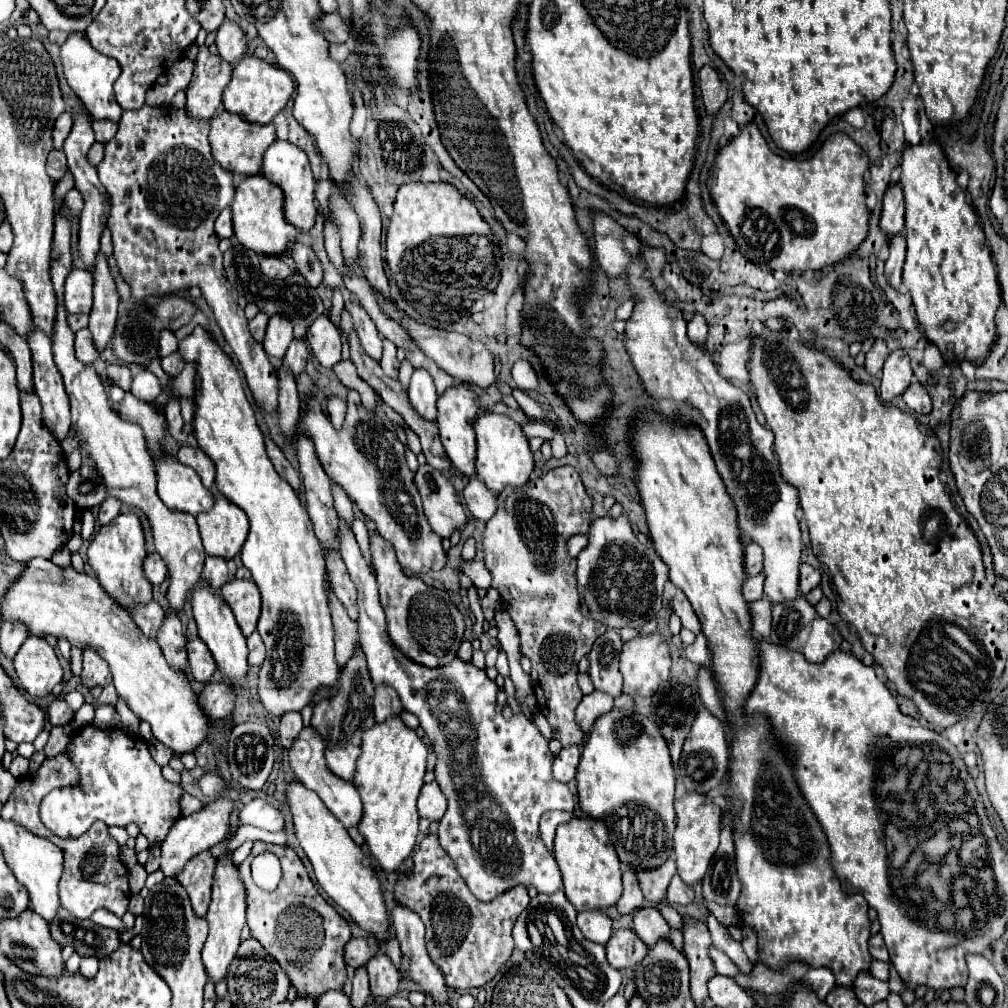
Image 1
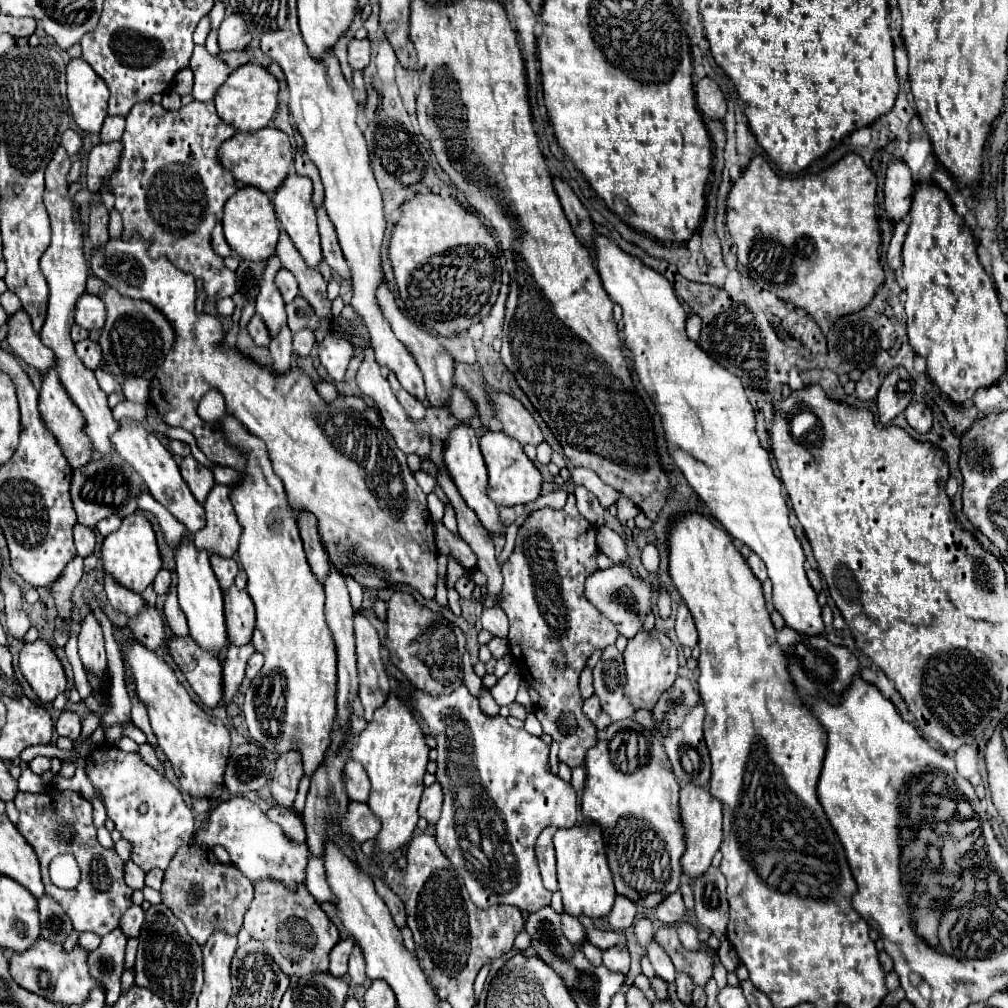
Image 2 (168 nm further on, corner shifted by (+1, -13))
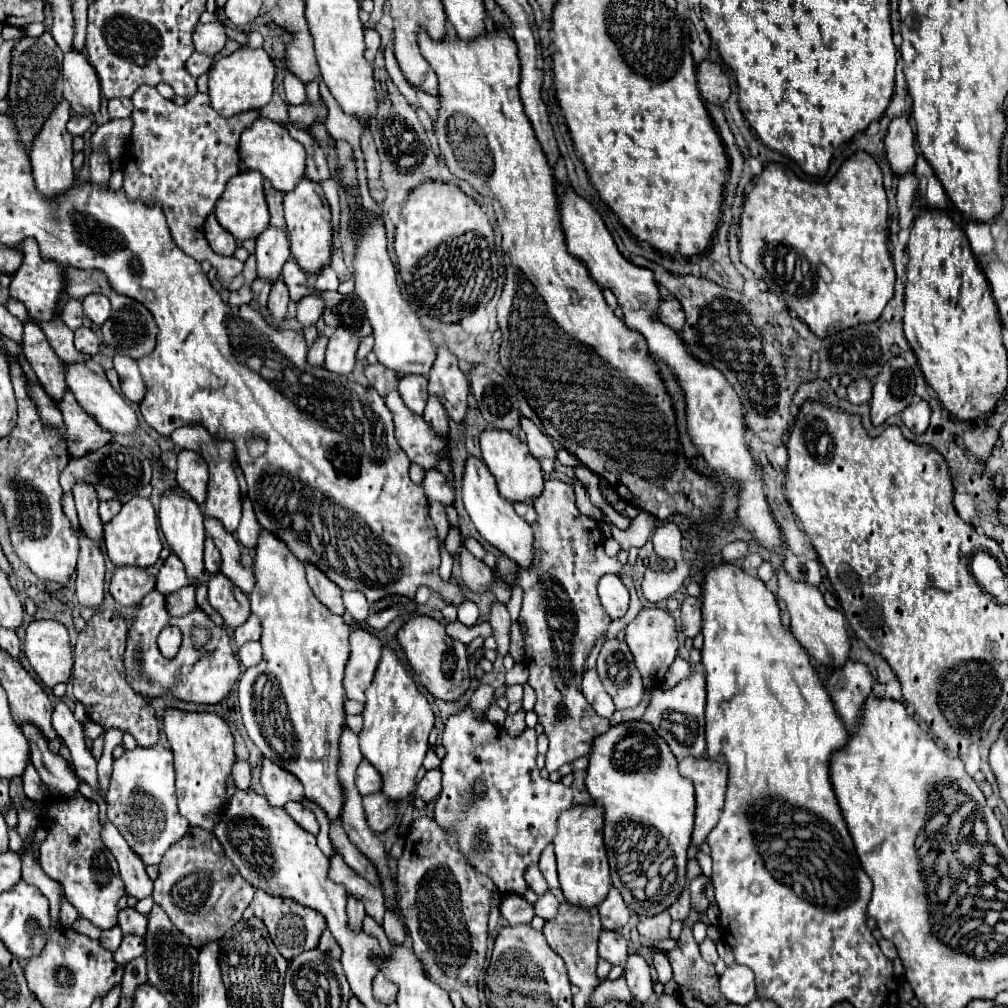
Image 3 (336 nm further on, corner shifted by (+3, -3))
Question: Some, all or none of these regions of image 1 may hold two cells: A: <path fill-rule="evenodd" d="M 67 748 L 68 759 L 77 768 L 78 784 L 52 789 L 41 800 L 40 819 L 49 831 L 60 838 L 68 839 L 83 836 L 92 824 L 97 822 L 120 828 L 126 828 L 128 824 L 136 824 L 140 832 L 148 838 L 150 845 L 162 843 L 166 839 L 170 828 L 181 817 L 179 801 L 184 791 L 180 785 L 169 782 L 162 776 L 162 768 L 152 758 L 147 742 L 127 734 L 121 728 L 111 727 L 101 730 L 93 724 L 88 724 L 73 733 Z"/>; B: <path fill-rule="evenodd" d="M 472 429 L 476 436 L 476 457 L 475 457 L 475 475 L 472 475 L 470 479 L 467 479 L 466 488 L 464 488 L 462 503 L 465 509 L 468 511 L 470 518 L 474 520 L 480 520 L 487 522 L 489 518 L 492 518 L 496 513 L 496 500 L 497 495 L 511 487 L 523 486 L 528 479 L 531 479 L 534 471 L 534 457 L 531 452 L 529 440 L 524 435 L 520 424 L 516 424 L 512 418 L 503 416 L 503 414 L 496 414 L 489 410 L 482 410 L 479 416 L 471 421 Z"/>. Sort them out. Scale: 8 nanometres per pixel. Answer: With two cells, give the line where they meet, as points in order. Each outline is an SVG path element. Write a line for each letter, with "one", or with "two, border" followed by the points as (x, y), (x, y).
A: one
B: two, border (475, 475), (490, 490), (497, 494)

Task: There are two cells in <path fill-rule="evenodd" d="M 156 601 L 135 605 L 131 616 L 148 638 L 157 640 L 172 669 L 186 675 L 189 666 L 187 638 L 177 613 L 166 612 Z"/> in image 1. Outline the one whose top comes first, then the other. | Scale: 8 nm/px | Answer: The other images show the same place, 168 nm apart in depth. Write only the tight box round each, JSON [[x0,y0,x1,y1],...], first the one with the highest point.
[[131,601,165,640],[157,612,189,675]]

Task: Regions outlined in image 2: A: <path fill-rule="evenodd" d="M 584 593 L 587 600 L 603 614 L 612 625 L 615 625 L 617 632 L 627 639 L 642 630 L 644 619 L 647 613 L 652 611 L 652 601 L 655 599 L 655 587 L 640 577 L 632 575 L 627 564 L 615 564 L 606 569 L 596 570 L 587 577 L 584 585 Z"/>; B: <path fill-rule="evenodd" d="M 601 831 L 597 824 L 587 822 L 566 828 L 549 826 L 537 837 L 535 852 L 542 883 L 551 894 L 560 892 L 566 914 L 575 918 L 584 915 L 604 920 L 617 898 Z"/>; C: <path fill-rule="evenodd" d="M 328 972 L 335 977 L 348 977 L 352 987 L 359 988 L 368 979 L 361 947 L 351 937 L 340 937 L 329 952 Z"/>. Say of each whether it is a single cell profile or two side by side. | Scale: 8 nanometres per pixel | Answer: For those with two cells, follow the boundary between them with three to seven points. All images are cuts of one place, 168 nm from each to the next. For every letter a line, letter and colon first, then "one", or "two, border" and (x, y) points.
A: one
B: two, border (558, 828), (551, 837), (555, 853), (555, 873), (558, 890)
C: two, border (355, 941), (347, 959), (347, 976)

